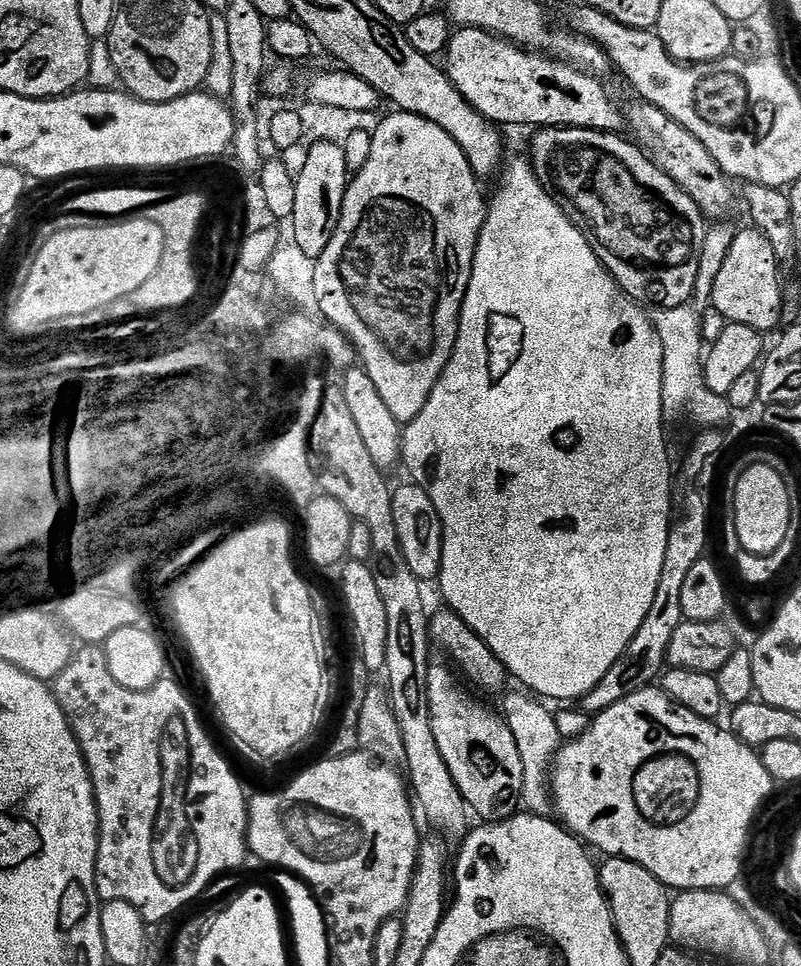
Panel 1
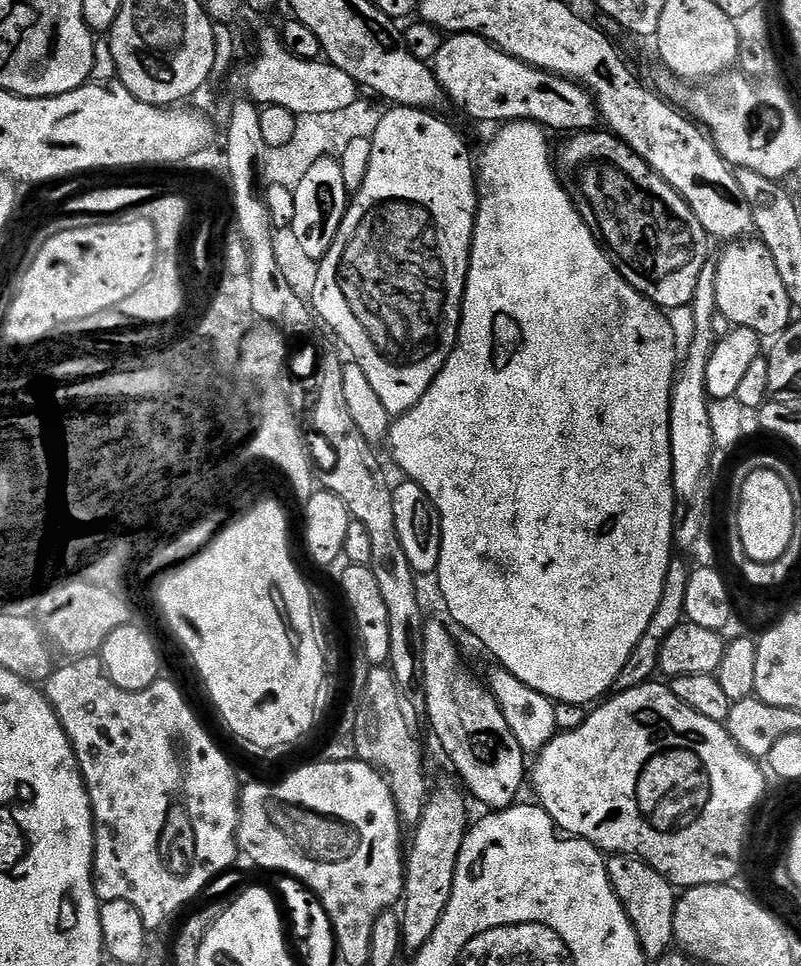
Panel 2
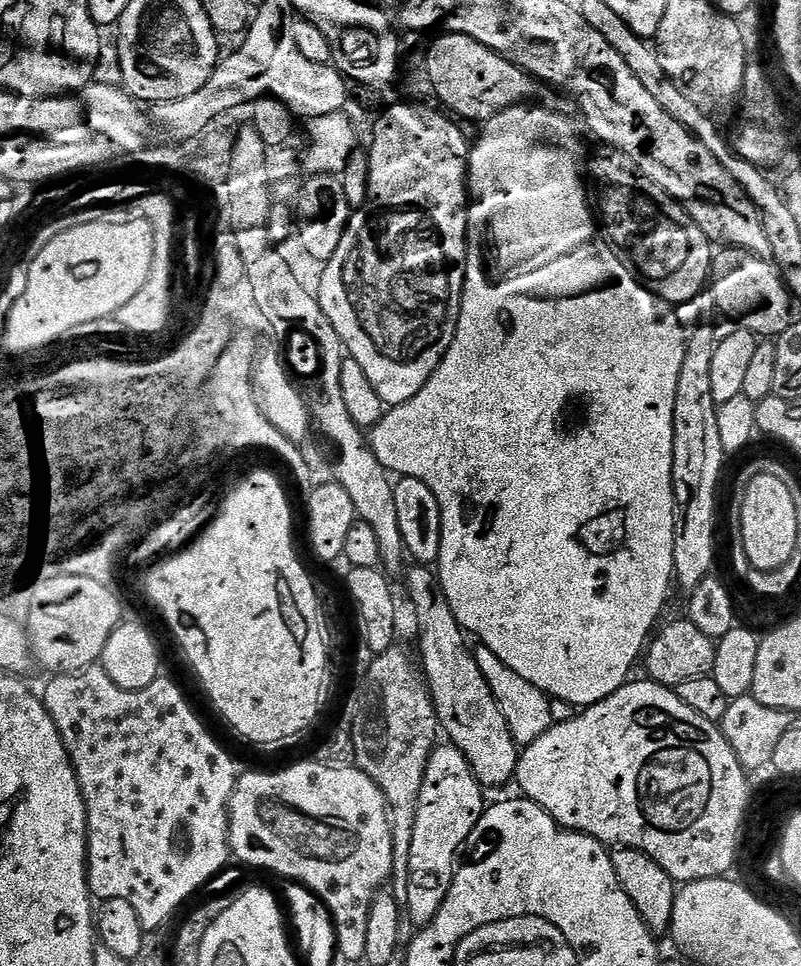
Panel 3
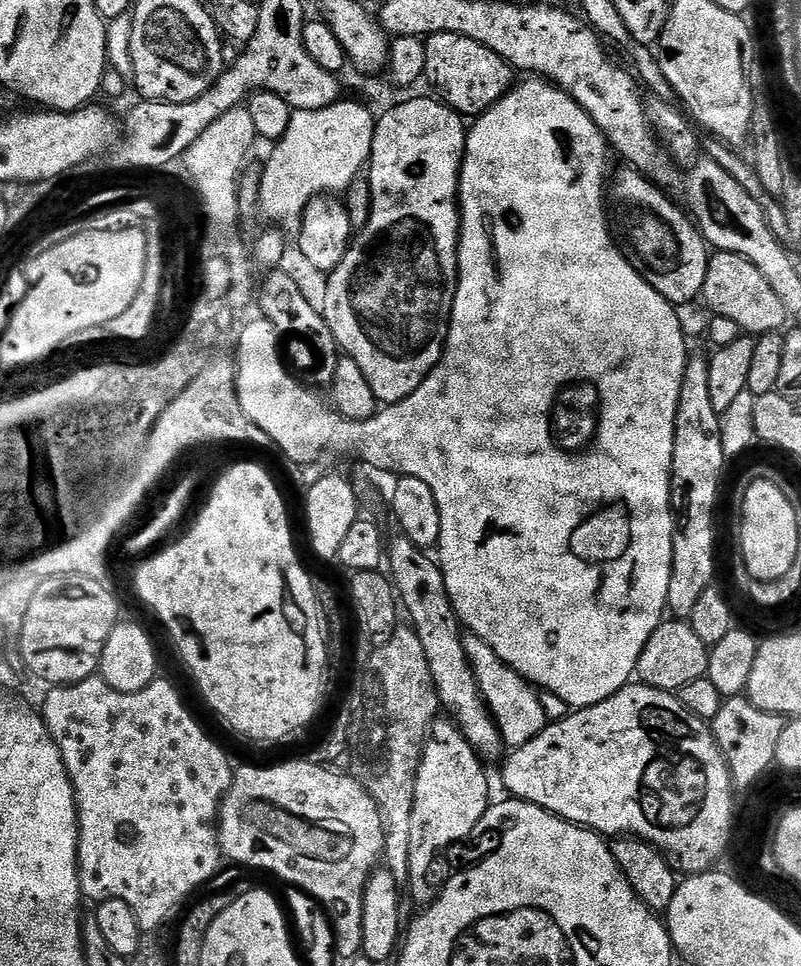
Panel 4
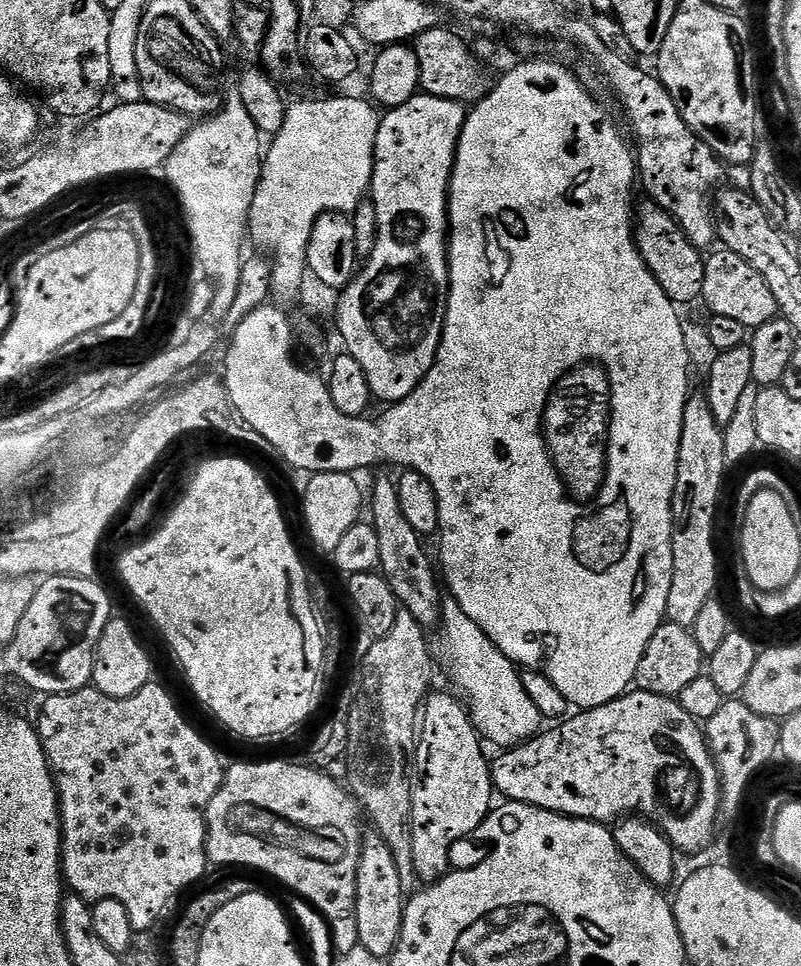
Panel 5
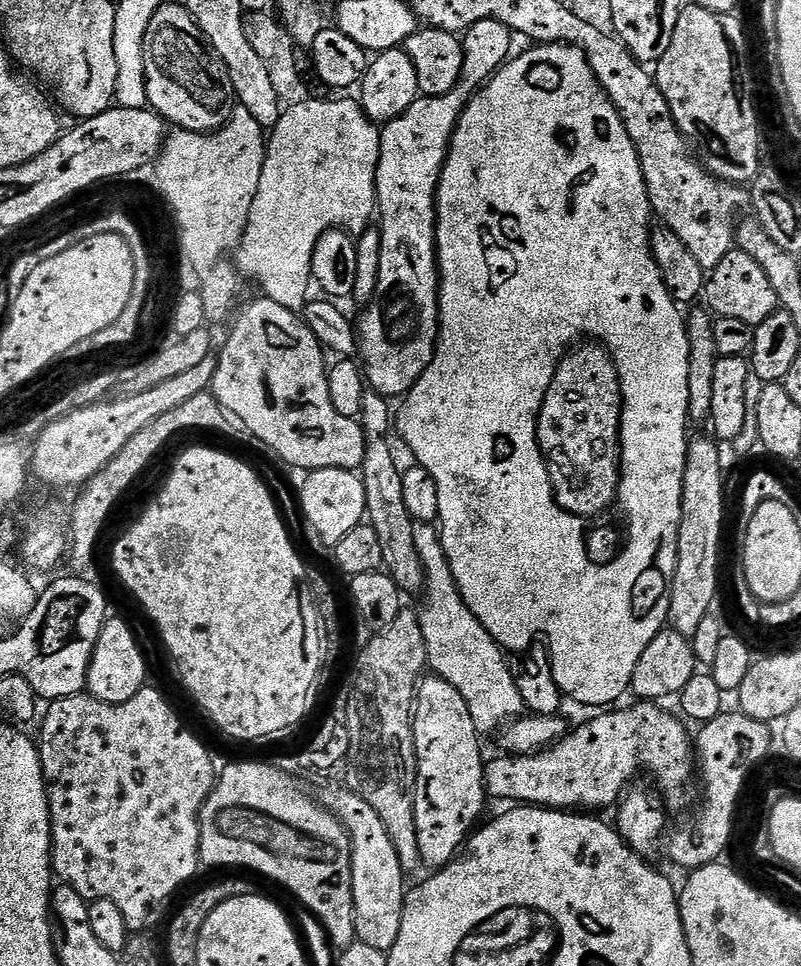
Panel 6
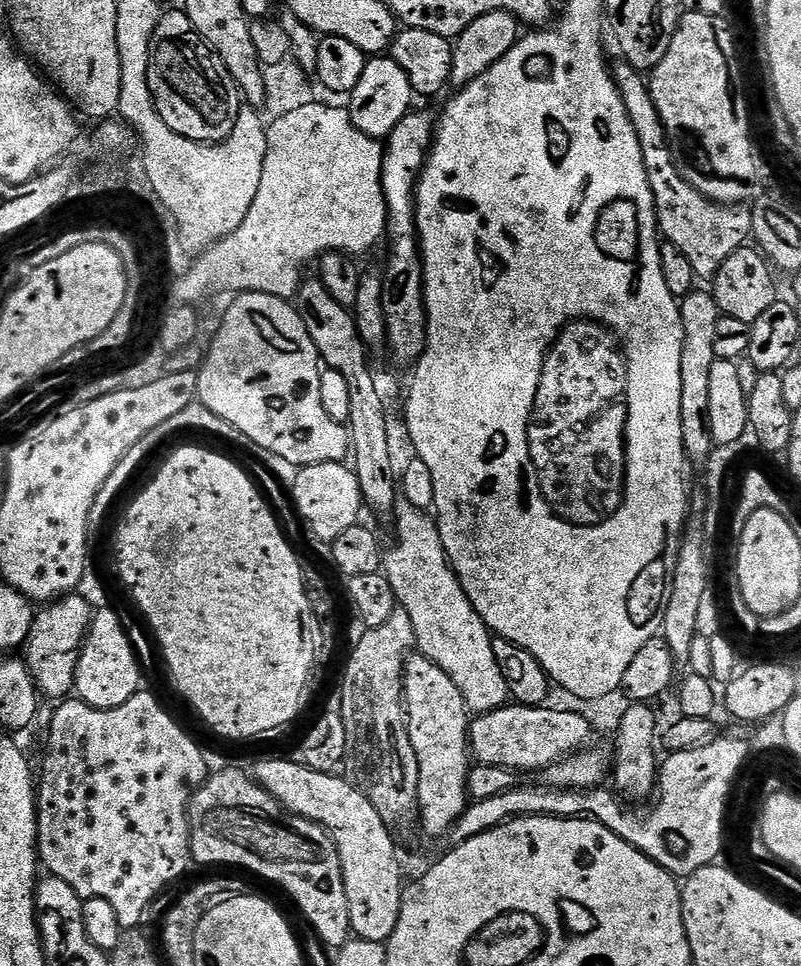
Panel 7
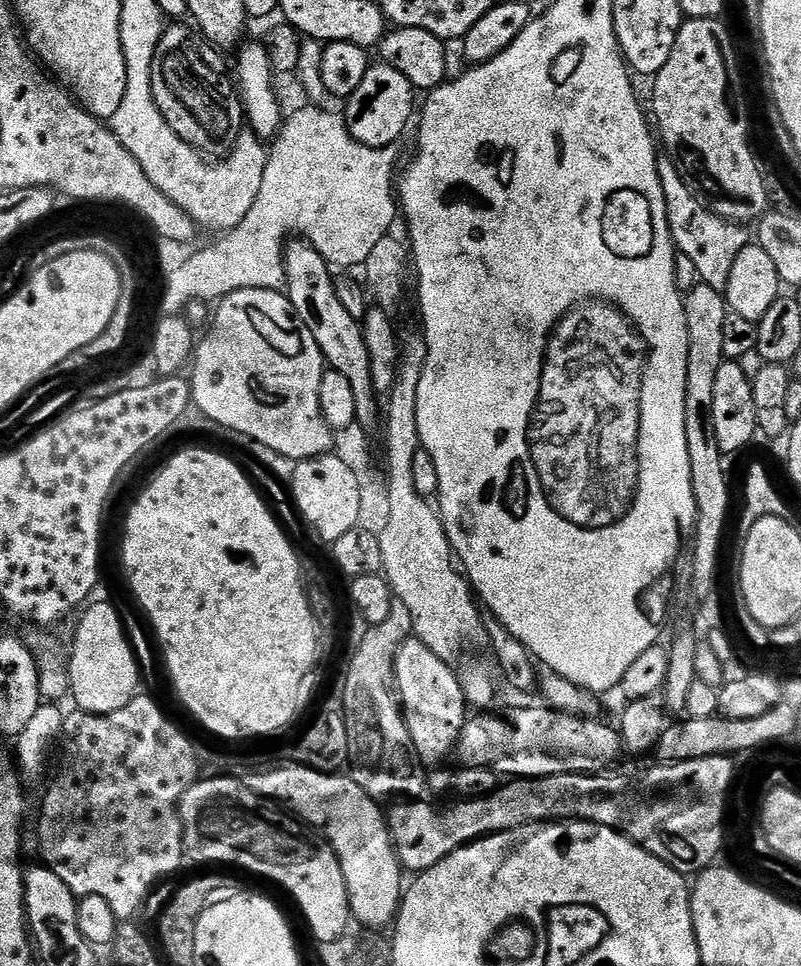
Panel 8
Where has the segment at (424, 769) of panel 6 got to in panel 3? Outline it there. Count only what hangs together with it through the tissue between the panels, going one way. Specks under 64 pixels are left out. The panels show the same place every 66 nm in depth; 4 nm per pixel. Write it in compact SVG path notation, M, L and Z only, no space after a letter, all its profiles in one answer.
M451 742L437 743L426 762L426 778L422 778L422 794L418 794L418 814L414 818L414 843L410 845L410 874L406 886L406 916L422 929L442 910L446 902L446 894L450 894L450 886L456 877L458 861L456 855L460 847L476 832L476 824L480 821L486 807L485 789L472 773L467 758Z

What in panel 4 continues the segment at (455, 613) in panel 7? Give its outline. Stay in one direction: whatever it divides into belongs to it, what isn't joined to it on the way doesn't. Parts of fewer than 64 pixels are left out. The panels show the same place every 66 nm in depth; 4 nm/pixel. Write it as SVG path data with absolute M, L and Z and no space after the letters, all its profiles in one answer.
M468 634L463 637L463 642L476 684L492 711L501 741L509 749L513 749L526 746L526 742L538 738L538 734L542 734L542 730L550 722L542 708L541 693L527 680L522 679L513 668L506 666L506 662L502 662L502 658L498 658L498 654L494 654L494 650L490 650L490 646L482 642L482 638Z

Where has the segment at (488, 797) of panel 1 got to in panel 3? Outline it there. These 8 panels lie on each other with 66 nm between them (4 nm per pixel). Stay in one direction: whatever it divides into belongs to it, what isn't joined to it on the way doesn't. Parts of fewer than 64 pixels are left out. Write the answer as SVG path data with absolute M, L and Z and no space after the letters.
M412 566L407 569L408 600L416 615L416 636L420 639L420 660L424 663L428 691L436 708L439 727L452 745L470 762L472 773L481 785L496 788L513 779L516 774L518 745L502 718L494 694L478 666L473 649L464 645L466 633L461 628L450 602L440 589L440 577L431 567Z

